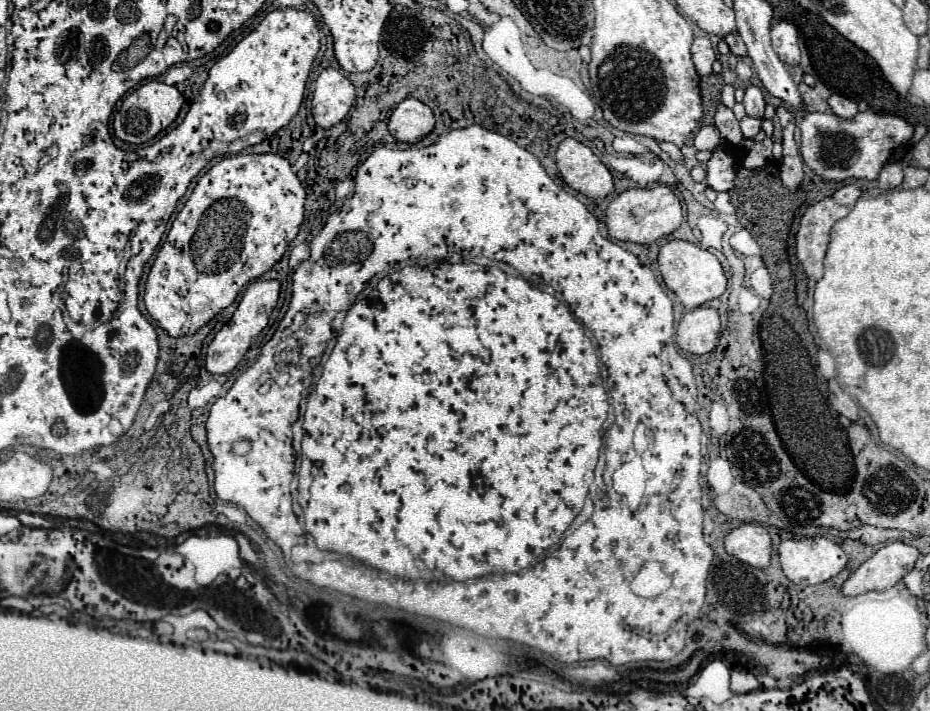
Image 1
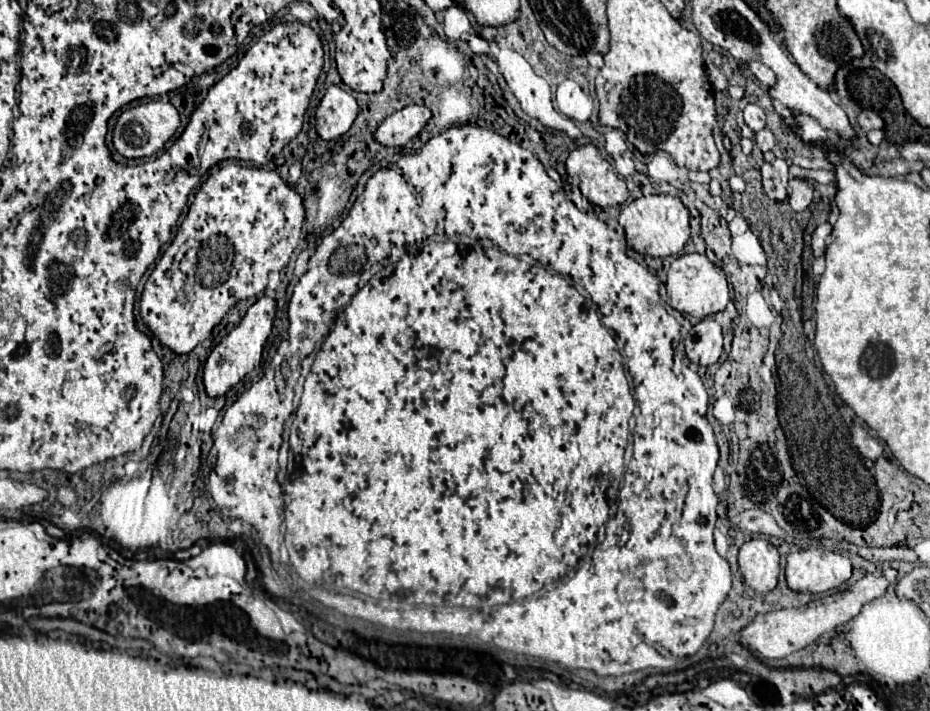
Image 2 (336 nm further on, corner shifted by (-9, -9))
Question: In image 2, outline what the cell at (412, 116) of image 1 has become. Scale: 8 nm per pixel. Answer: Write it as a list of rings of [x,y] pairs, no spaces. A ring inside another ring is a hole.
[[[406,106],[378,124],[374,140],[378,140],[382,146],[404,146],[408,140],[418,136],[430,116],[432,112],[426,106]]]

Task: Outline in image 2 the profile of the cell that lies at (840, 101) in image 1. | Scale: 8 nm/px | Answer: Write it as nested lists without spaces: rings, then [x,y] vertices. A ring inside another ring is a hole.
[[[862,110],[858,114],[858,126],[862,128],[862,132],[870,132],[870,130],[882,130],[884,122],[882,122],[882,118],[876,112]]]

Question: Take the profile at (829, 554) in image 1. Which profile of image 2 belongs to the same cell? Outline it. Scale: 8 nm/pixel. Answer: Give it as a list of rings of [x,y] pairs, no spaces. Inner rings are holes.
[[[798,550],[786,558],[786,582],[796,592],[824,594],[842,588],[852,576],[846,556],[830,550]]]

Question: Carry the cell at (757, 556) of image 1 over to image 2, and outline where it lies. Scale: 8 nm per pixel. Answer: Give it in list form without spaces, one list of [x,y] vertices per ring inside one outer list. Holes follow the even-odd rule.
[[[754,538],[740,546],[738,554],[740,572],[744,582],[758,594],[768,594],[776,588],[776,580],[780,574],[780,558],[776,546],[772,546],[766,538]]]

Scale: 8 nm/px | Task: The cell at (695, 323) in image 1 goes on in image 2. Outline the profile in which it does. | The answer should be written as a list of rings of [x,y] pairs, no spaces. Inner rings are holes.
[[[704,318],[688,332],[686,340],[686,356],[700,366],[714,364],[722,354],[722,328],[716,320]]]

